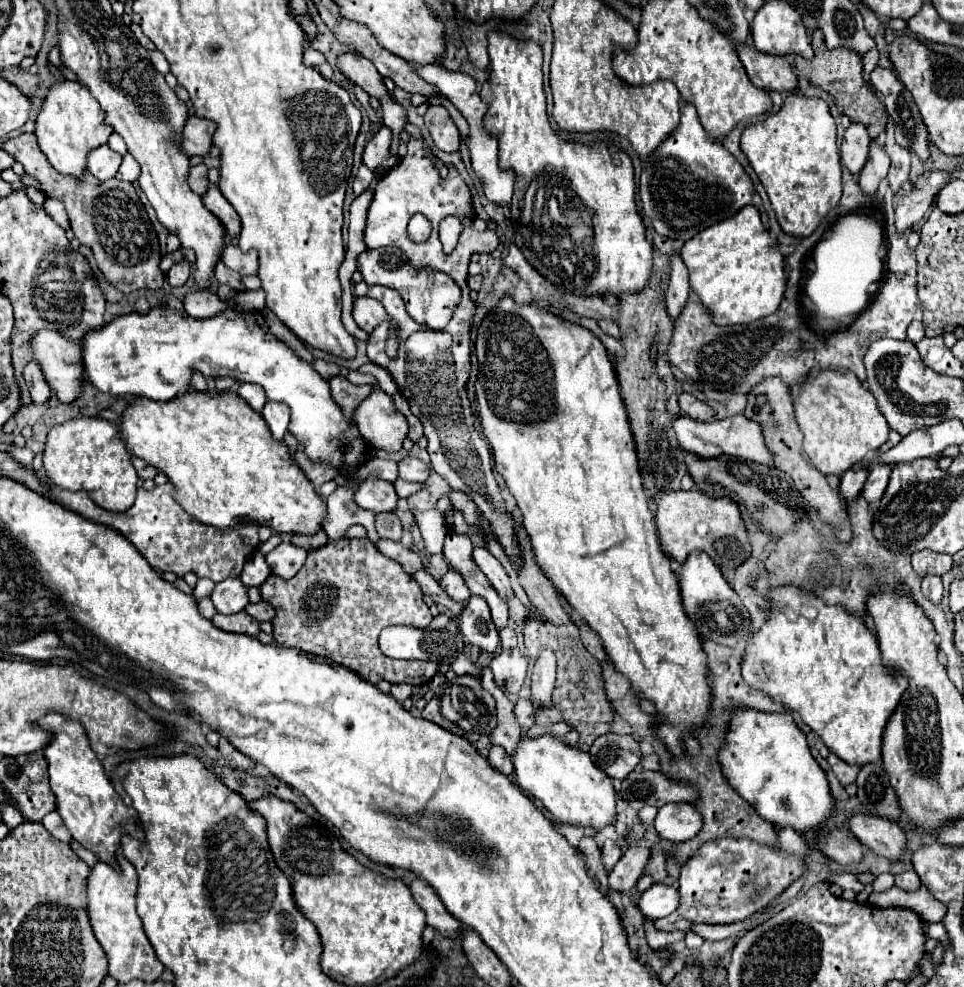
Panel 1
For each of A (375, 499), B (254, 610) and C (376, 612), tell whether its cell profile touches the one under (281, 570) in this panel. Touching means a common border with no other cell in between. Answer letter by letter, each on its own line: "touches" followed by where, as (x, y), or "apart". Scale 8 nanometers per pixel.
A: apart
B: apart
C: touches (295, 575)

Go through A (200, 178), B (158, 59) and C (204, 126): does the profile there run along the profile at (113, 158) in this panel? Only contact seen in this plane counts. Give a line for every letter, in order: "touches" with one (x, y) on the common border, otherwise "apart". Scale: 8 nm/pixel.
A: apart
B: apart
C: apart

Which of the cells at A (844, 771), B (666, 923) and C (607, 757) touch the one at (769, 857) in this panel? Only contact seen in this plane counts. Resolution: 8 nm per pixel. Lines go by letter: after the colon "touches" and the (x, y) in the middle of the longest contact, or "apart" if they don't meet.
A: apart
B: touches (683, 917)
C: apart

